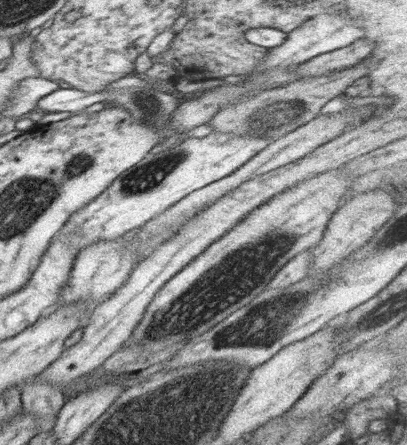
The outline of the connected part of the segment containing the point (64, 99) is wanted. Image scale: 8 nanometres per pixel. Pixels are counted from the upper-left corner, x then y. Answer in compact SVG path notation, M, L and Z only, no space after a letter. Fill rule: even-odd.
M60 88L48 95L42 97L37 101L37 111L42 113L59 113L60 111L68 111L70 113L80 113L94 103L104 102L110 96L114 95L114 91L107 93L107 91L96 91L88 93L72 88Z

